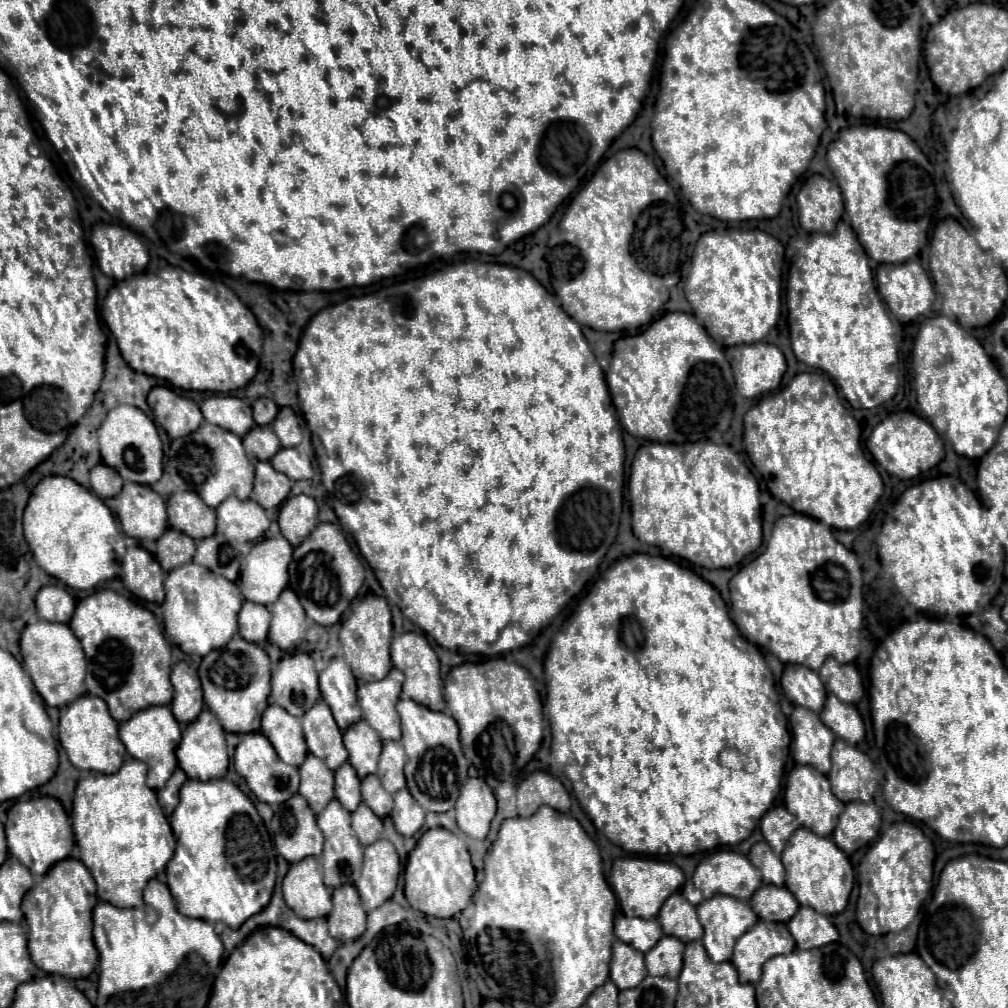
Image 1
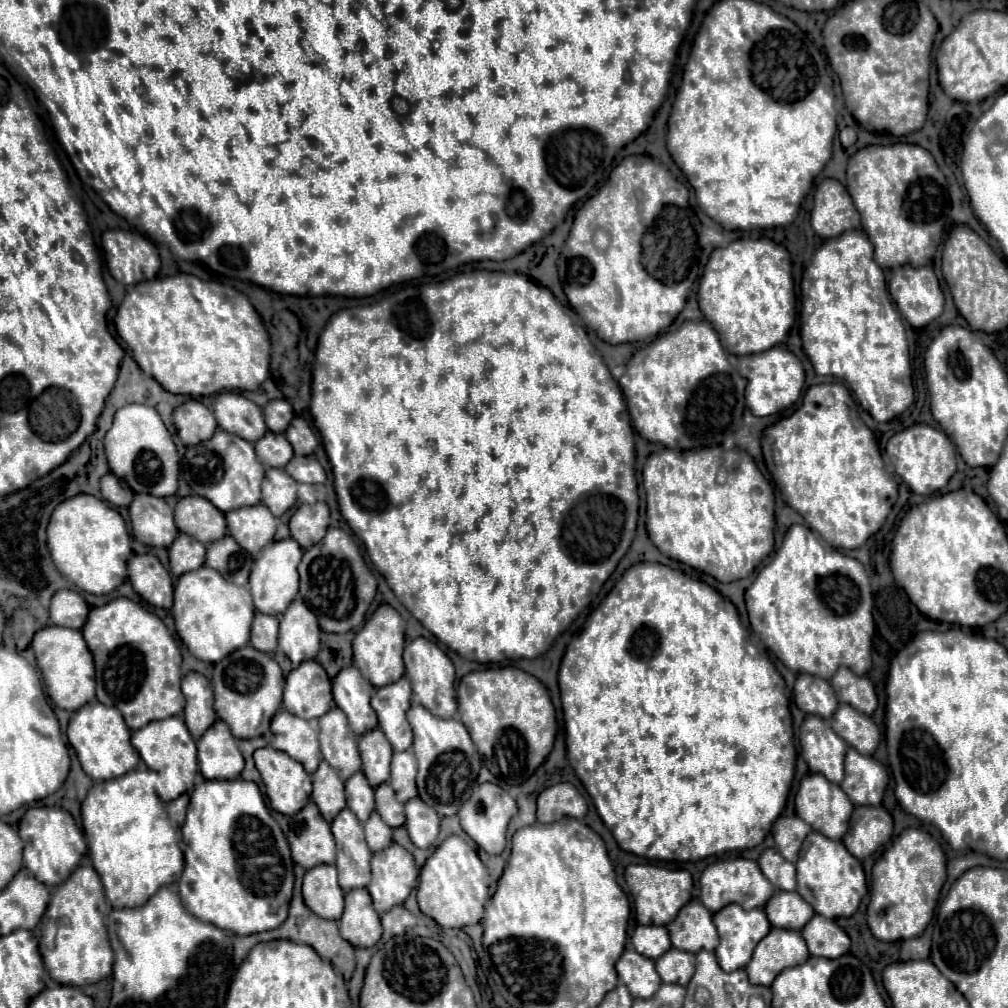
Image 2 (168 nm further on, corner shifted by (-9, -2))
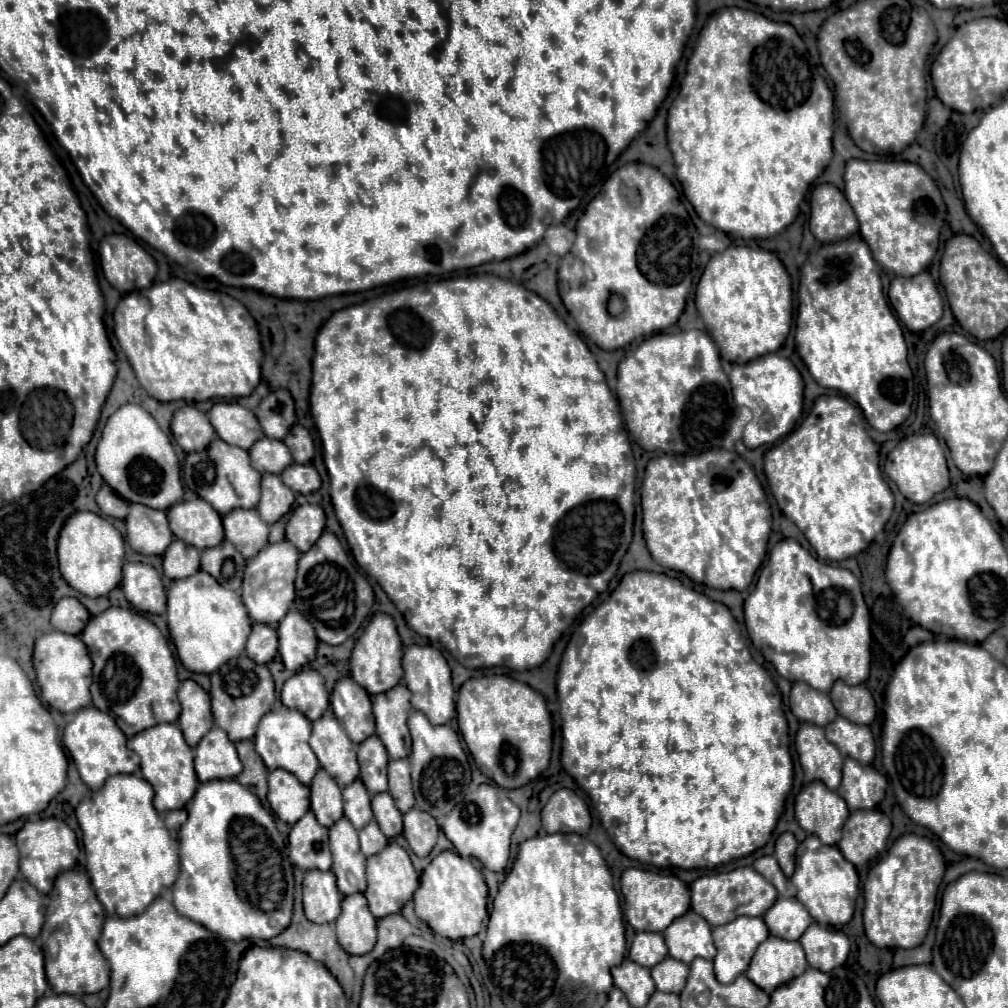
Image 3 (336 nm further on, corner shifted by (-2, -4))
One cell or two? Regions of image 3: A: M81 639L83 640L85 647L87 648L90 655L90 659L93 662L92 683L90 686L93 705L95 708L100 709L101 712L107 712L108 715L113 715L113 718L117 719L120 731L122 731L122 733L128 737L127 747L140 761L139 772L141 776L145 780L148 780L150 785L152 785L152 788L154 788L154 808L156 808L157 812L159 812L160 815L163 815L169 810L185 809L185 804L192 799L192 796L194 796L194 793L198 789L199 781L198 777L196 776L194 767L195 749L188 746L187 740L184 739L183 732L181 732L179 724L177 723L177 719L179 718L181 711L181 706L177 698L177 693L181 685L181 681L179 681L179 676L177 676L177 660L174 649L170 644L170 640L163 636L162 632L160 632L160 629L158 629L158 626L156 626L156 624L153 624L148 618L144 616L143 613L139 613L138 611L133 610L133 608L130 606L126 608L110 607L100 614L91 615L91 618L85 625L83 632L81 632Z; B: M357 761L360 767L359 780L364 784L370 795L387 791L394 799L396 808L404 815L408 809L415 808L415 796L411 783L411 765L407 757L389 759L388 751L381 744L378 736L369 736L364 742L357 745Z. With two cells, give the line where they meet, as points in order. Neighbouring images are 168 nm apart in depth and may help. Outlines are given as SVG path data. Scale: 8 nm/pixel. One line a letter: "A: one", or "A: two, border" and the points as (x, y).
A: two, border (176, 723), (163, 722), (152, 724), (128, 738)
B: two, border (389, 759), (386, 764), (387, 790)

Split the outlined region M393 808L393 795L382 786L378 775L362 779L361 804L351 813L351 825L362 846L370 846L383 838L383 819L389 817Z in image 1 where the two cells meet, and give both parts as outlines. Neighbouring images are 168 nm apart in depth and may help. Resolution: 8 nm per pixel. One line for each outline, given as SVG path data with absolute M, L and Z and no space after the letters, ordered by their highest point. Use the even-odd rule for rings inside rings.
M378 775L366 776L362 779L361 803L364 803L374 815L381 819L389 817L394 808L393 795L382 786L382 780L378 778Z
M364 803L351 813L351 825L355 835L358 835L358 841L364 847L383 838L383 819L374 815Z

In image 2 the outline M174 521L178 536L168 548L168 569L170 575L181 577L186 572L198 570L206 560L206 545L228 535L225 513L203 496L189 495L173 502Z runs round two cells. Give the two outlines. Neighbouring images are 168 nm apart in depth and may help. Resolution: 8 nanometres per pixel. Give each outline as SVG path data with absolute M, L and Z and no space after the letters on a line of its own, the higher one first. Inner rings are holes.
M189 495L175 500L173 509L178 533L188 534L203 545L209 545L211 542L216 542L228 535L225 513L218 510L213 503L203 496Z
M178 533L168 548L168 569L170 575L181 577L186 572L198 570L206 560L206 545L188 534Z

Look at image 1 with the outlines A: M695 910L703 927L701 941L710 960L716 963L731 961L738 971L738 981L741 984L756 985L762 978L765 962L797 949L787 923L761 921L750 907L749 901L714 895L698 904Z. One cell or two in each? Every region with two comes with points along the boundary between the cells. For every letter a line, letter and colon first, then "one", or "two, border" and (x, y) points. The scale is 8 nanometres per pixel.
A: two, border (760, 920), (735, 940), (732, 947), (731, 960)

